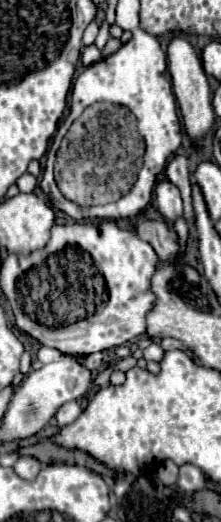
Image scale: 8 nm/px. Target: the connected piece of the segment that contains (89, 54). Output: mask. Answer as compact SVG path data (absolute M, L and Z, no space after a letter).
M94 45L86 47L86 49L84 49L84 53L82 53L82 63L84 63L84 67L88 67L88 65L92 65L92 63L100 61L100 59L102 59L100 49L98 49L98 47L94 47Z

